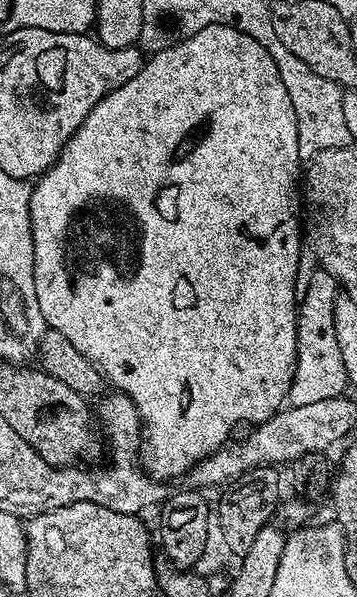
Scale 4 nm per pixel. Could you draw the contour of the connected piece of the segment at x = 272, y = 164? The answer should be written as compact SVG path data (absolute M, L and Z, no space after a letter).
M212 25L203 27L203 31L182 36L182 41L174 40L166 49L152 54L142 64L139 75L135 79L127 79L123 87L108 93L87 115L87 119L71 135L71 139L63 147L63 151L57 157L57 162L36 178L32 186L33 194L29 200L31 211L31 223L33 224L33 246L35 247L35 295L39 299L39 311L43 311L43 319L46 326L72 343L77 350L87 359L91 359L101 370L104 380L113 384L114 390L126 393L135 405L141 416L143 425L143 448L139 453L141 468L156 481L170 483L176 479L184 478L189 470L194 469L204 457L210 457L217 449L226 444L234 436L233 428L246 421L249 427L256 427L262 421L271 419L286 404L289 388L293 382L293 372L297 369L297 303L295 295L295 275L299 271L299 255L303 251L303 217L299 212L299 178L303 173L303 150L299 143L299 127L295 119L295 107L291 107L291 95L287 95L287 87L283 87L283 75L279 75L279 67L275 67L275 59L259 43L259 39L251 39L243 31L226 25Z

